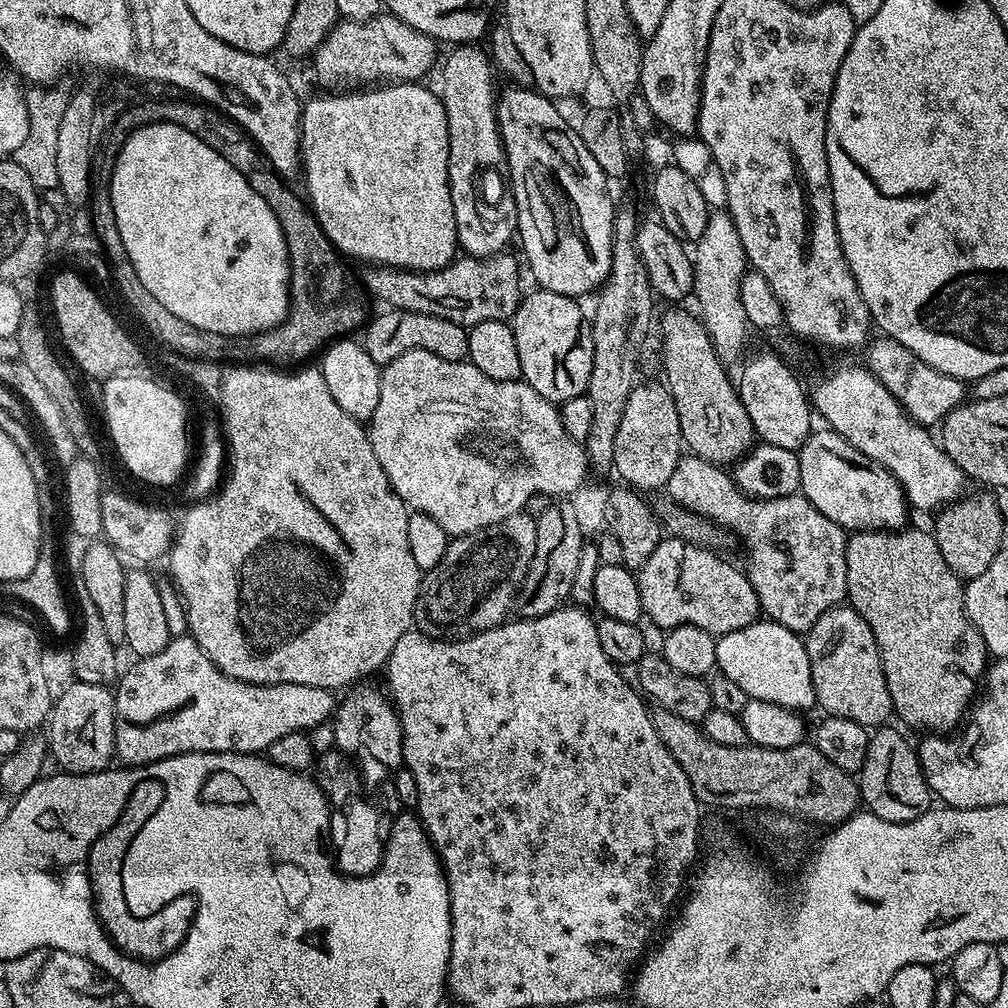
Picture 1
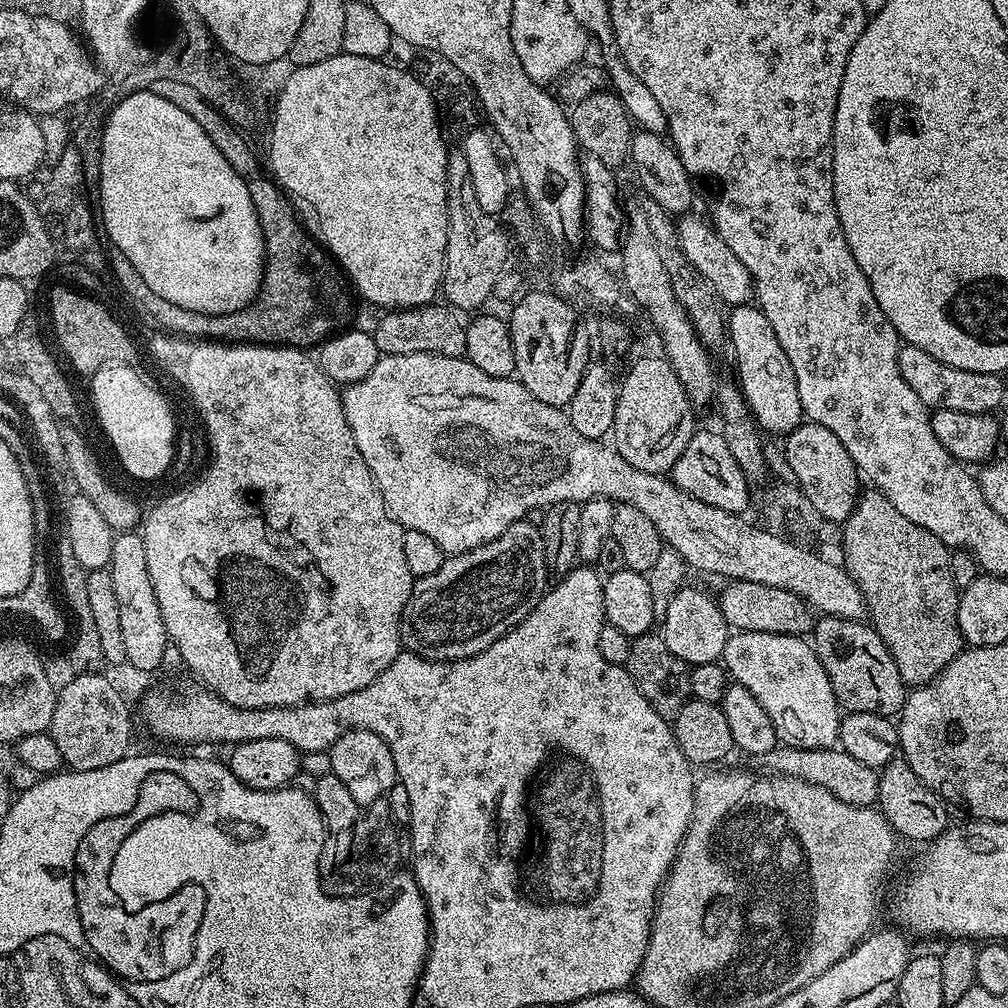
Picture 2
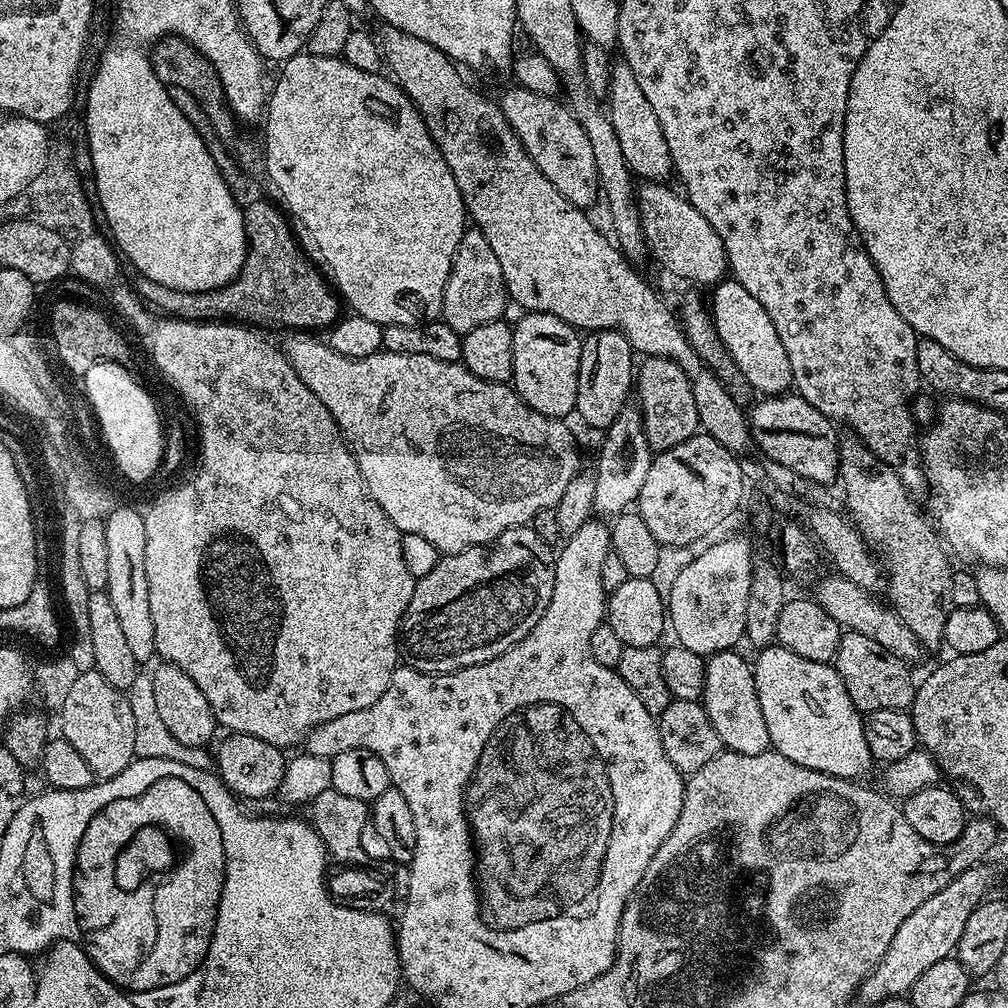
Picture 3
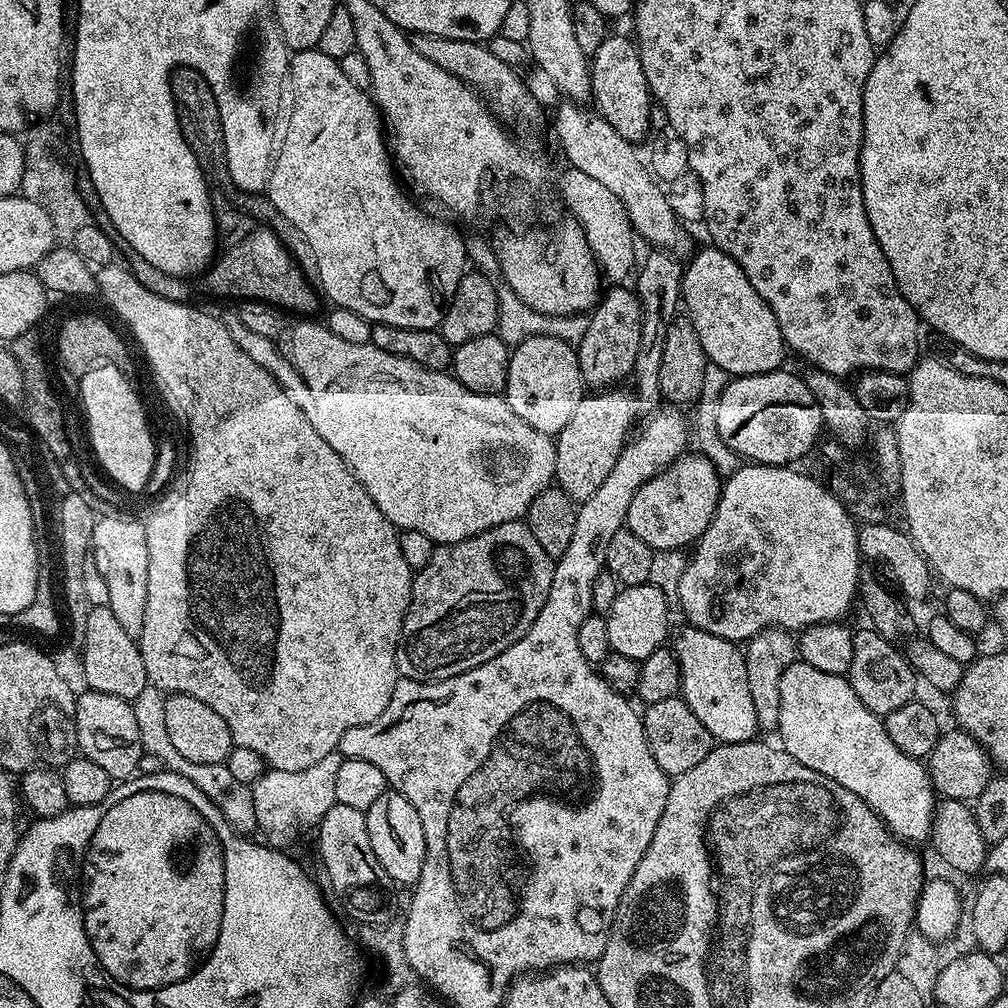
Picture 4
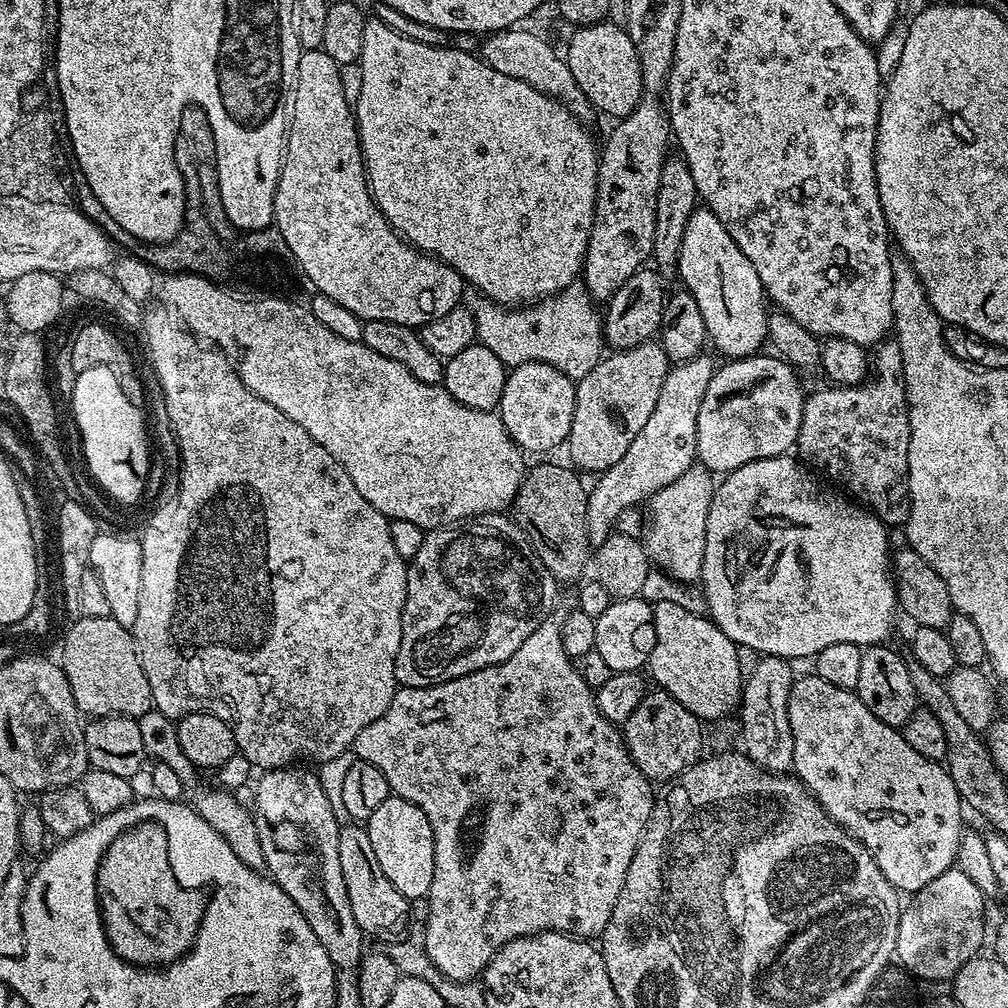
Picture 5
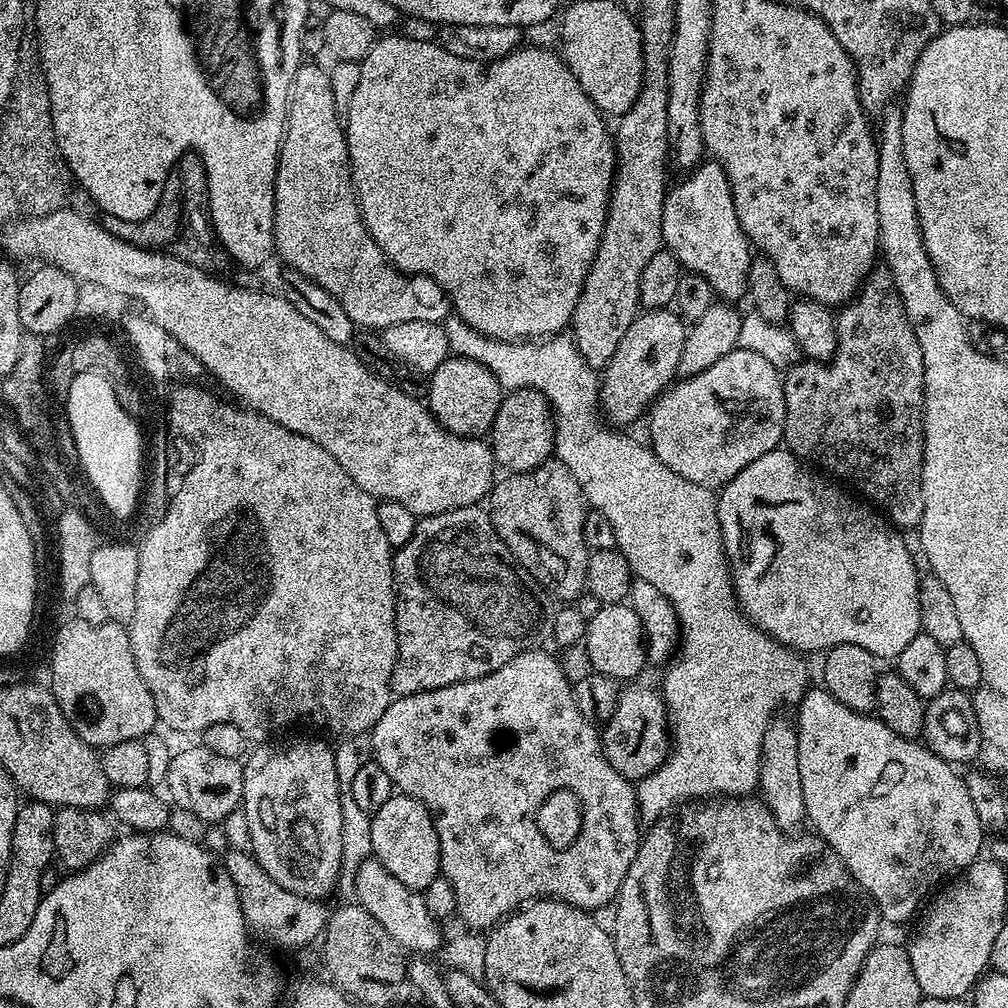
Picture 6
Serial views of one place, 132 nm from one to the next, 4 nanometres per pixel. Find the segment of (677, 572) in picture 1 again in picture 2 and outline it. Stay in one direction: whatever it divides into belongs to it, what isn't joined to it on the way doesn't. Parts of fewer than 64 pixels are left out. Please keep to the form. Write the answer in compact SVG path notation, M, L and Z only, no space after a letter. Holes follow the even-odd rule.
M734 580L723 586L718 592L718 603L729 629L807 637L814 627L813 609L801 596L778 590L778 586L762 586L762 582Z

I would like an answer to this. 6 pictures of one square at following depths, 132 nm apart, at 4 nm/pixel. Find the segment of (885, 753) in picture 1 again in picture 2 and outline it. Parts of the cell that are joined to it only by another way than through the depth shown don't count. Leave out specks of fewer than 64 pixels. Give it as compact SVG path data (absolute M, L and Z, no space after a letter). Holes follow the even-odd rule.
M892 759L885 768L879 769L878 775L878 807L890 822L890 826L896 832L897 837L908 840L924 840L923 842L935 842L949 827L949 805L940 797L935 796L930 788L920 781L918 774L910 770L910 766L903 759Z

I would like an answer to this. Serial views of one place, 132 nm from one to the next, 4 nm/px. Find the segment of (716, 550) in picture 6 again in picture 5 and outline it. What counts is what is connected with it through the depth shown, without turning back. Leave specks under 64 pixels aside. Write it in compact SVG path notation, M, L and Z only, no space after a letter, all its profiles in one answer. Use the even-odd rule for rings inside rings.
M583 283L566 286L555 296L527 306L496 304L471 286L465 287L462 300L474 318L478 343L498 354L509 369L537 360L562 370L575 382L590 374L602 358L602 316ZM694 466L690 470L686 470L686 474L682 474L682 478L674 478L674 482L670 482L670 486L658 490L647 501L646 536L648 532L648 540L646 539L646 547L648 558L665 576L689 585L699 581L702 574L704 551L706 550L706 518L708 517L708 507L712 501L713 491L713 473L703 466Z

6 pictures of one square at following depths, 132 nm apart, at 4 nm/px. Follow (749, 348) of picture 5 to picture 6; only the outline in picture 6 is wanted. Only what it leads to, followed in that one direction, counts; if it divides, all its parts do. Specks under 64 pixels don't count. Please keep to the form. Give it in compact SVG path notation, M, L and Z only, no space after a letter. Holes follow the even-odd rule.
M701 162L685 180L667 189L662 206L663 247L678 258L681 269L702 274L721 301L736 302L748 290L748 271L754 255L738 222L728 176L715 162Z

